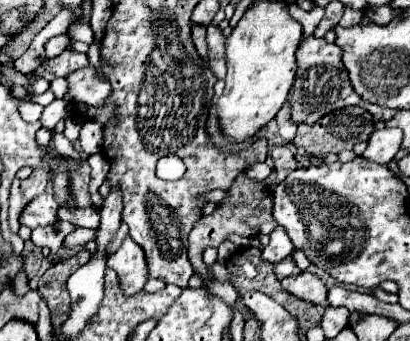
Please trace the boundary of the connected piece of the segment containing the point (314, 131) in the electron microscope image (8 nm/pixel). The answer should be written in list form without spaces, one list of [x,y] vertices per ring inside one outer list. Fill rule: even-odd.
[[[348,106],[322,116],[316,124],[298,124],[298,132],[292,144],[296,144],[296,148],[304,148],[314,156],[330,152],[340,154],[342,150],[352,150],[354,144],[358,142],[366,142],[372,132],[374,132],[374,116],[360,106]]]

